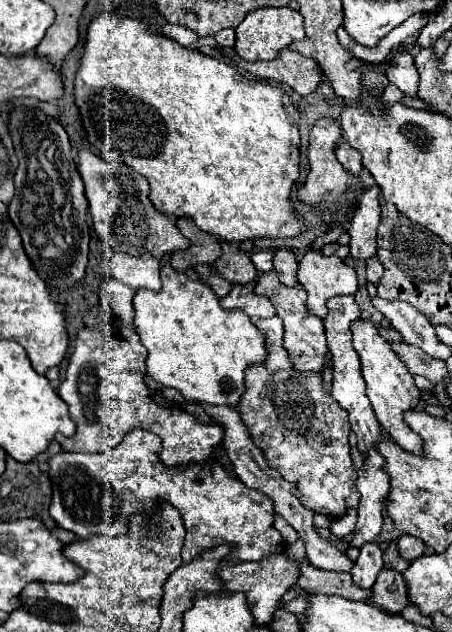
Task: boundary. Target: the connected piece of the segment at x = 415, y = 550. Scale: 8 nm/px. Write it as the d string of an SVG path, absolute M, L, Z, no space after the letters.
M403 534L397 540L397 548L399 548L399 554L405 560L415 560L415 558L419 558L419 556L423 556L427 552L427 546L423 544L423 540L415 538L415 536L409 536L409 534Z

